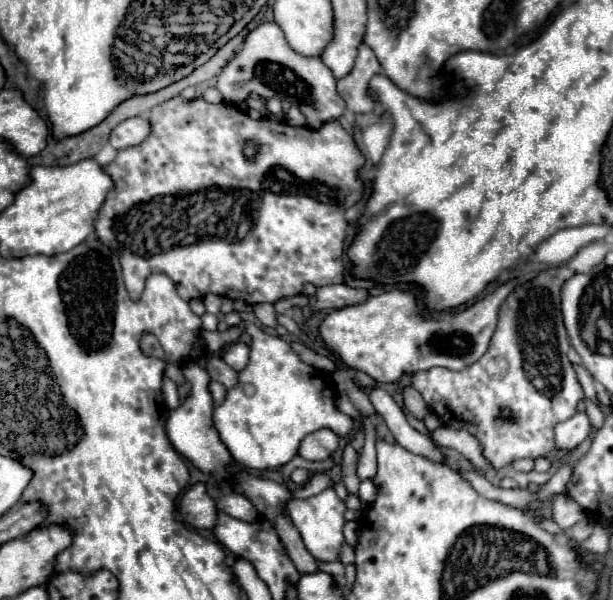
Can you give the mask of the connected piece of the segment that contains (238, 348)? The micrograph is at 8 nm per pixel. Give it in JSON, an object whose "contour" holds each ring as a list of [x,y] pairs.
{"contour":[[[235,342],[231,344],[229,348],[223,350],[223,356],[221,356],[233,370],[243,370],[249,362],[249,344],[245,342]]]}

